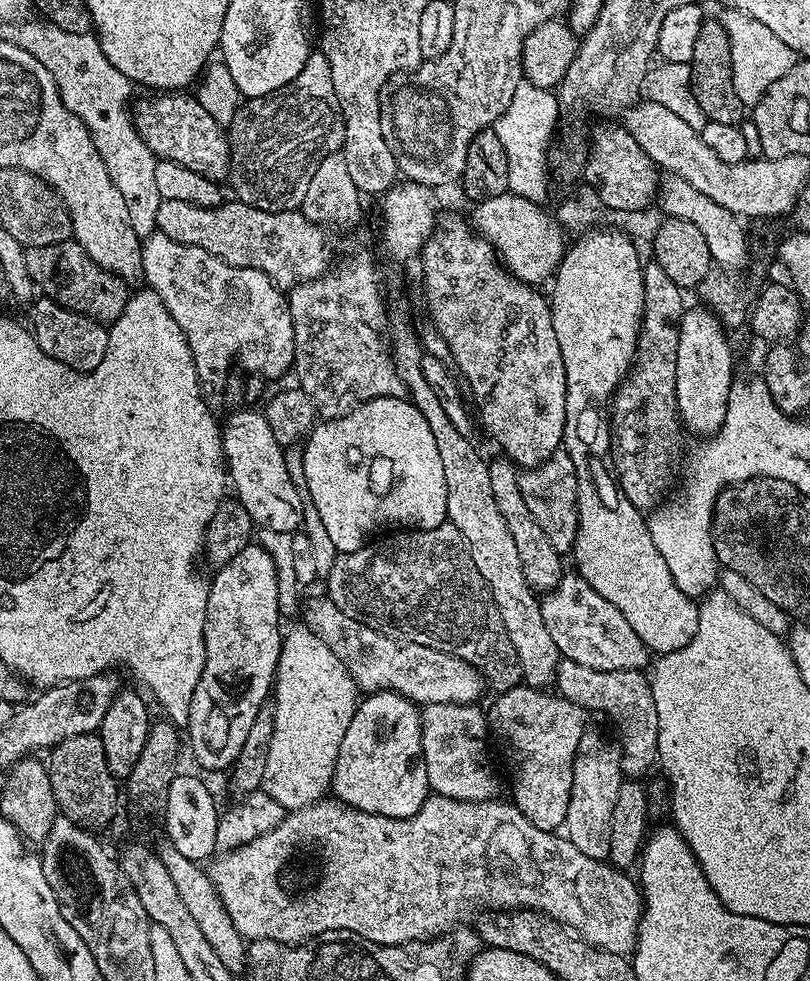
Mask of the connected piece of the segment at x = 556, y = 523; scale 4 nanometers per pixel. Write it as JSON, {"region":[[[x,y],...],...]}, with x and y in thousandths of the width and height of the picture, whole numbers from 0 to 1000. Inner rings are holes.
{"region":[[[693,459],[674,467],[674,471],[664,476],[646,478],[642,481],[642,498],[644,512],[649,512],[654,524],[659,524],[679,557],[693,565],[705,564],[714,544],[714,487],[704,463]]]}

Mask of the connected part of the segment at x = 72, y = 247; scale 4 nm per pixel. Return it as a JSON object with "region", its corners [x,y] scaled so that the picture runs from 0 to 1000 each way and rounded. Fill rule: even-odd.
{"region":[[[93,245],[72,251],[31,253],[31,261],[36,286],[44,288],[58,305],[81,310],[86,316],[130,332],[137,332],[151,320],[160,301],[160,295],[153,291],[157,290],[154,282],[126,275],[126,271],[121,271],[121,267],[116,267]]]}

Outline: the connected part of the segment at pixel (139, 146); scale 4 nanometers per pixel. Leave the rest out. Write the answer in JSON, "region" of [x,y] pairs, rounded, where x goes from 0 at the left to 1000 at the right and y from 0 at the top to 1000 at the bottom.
{"region":[[[36,18],[19,29],[22,30],[12,35],[15,45],[32,51],[32,55],[42,55],[42,59],[57,67],[77,104],[106,128],[121,157],[126,157],[126,165],[131,165],[131,173],[141,190],[146,190],[156,206],[165,239],[174,243],[189,240],[190,217],[199,206],[190,186],[194,160],[188,158],[180,145],[175,145],[163,123],[163,83],[151,75],[151,71],[136,67],[131,55],[126,55],[123,42],[114,33],[85,35],[53,18]]]}

